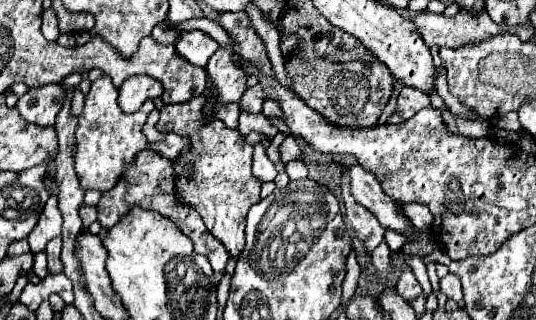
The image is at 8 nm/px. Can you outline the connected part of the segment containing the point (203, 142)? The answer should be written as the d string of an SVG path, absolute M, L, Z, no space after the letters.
M201 93L185 103L165 105L157 121L157 131L177 133L191 141L187 153L179 153L179 157L173 161L177 199L201 215L207 231L225 245L229 257L239 257L245 247L245 217L249 207L261 199L259 193L263 181L251 173L253 147L245 143L239 131L227 129L215 115L205 117L205 103L207 99Z

